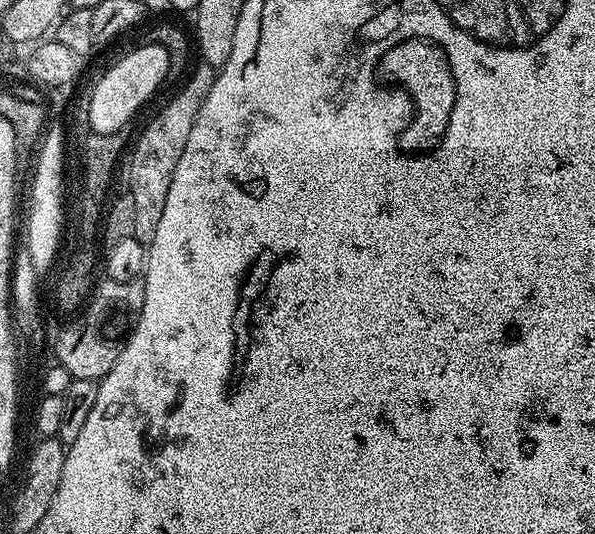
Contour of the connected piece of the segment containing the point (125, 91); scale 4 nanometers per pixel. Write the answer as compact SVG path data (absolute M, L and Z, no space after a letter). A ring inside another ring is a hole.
M145 44L130 50L97 79L86 106L88 122L94 132L119 134L131 122L128 120L155 95L156 88L165 84L168 76L167 52L159 44Z

